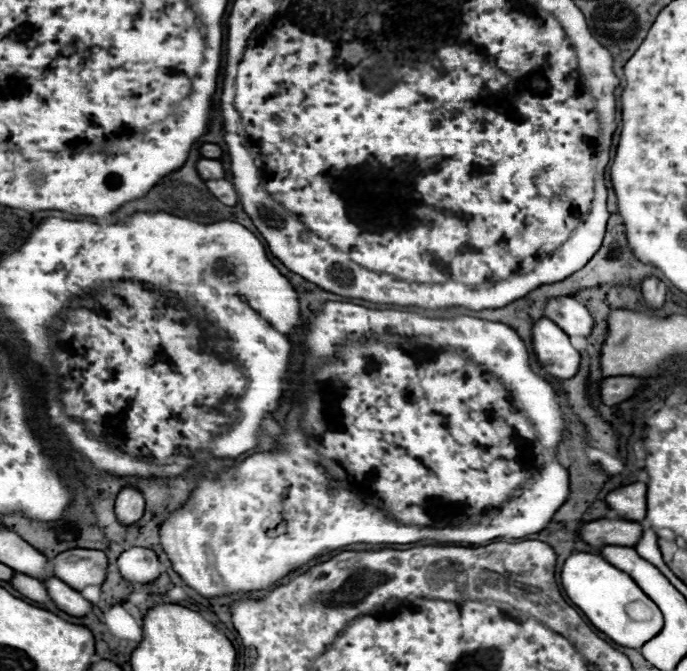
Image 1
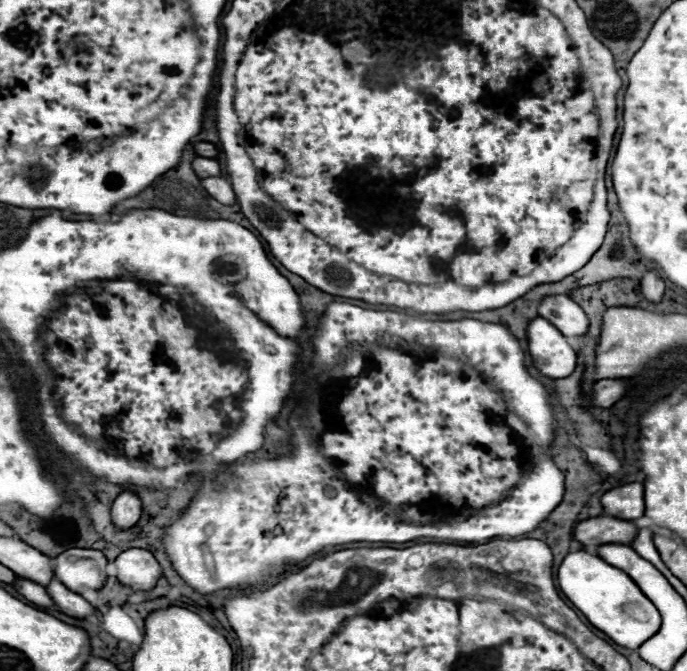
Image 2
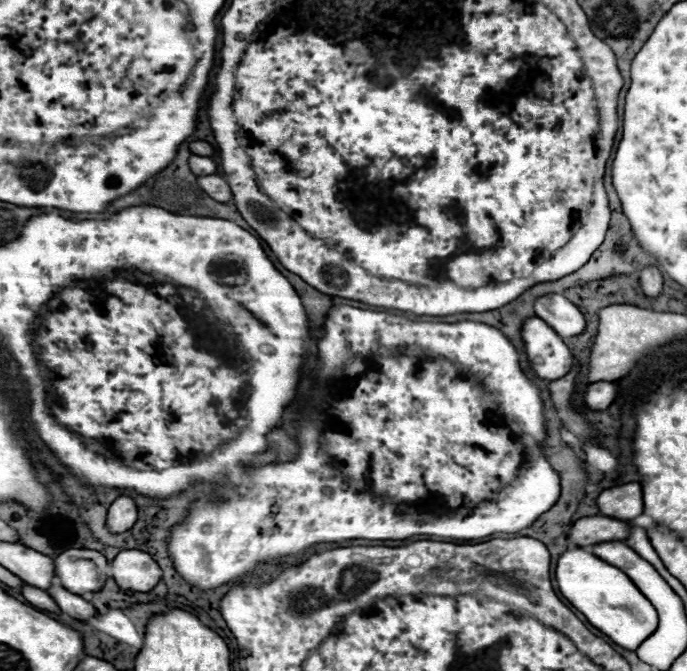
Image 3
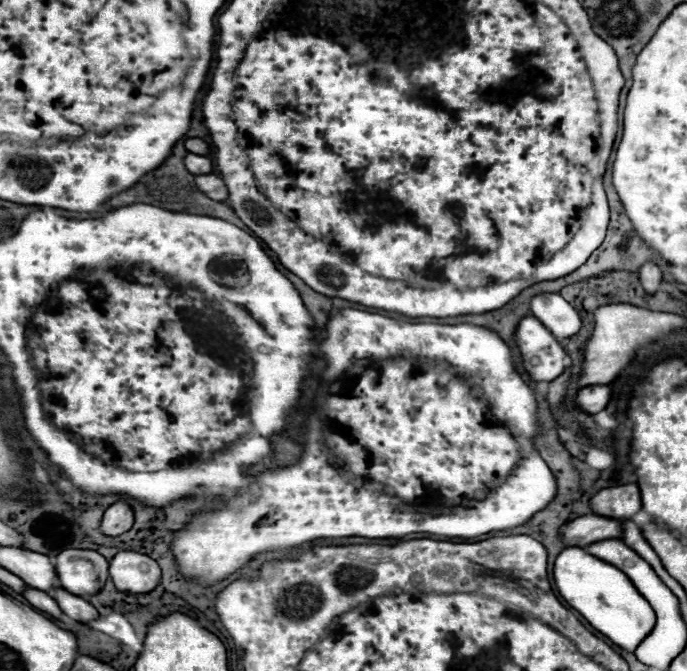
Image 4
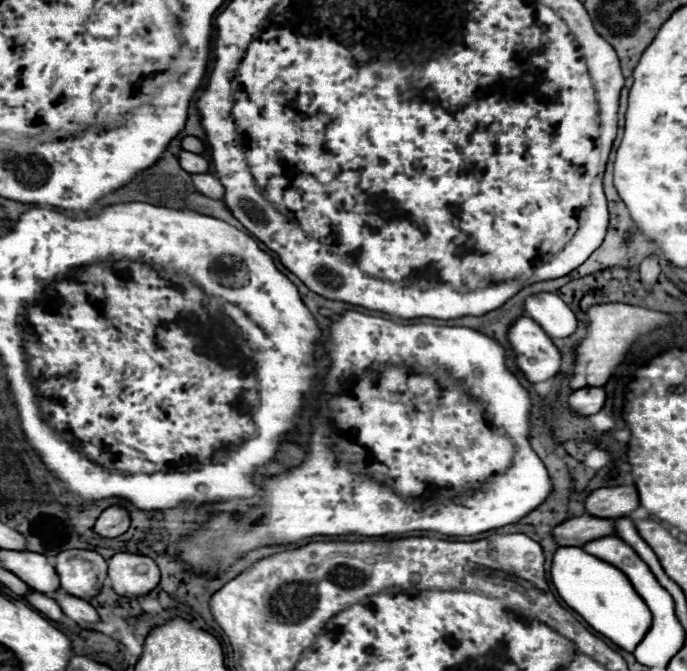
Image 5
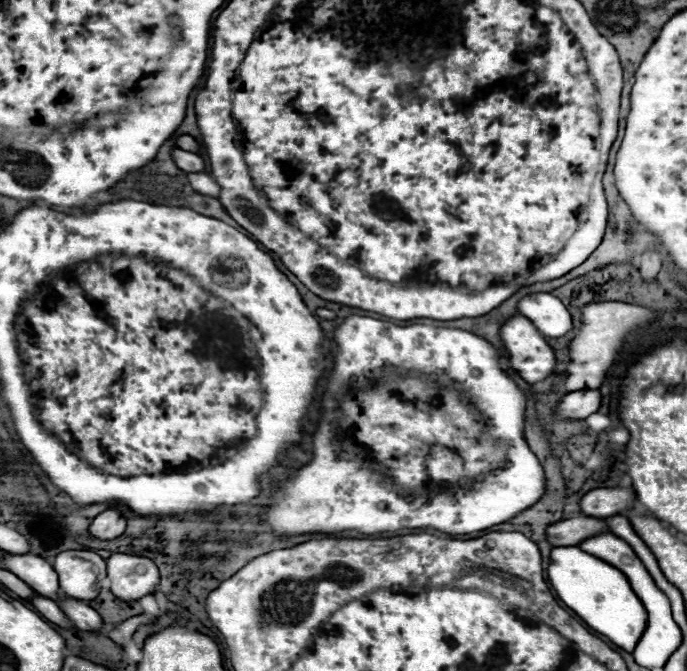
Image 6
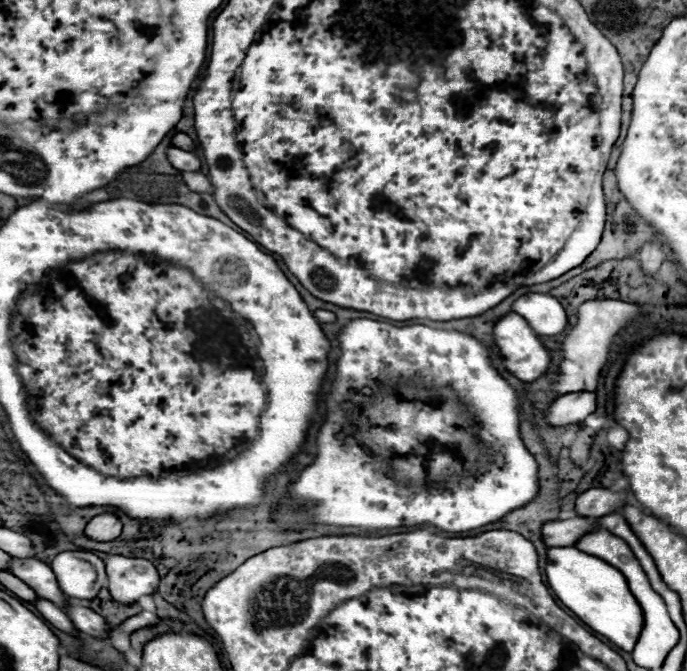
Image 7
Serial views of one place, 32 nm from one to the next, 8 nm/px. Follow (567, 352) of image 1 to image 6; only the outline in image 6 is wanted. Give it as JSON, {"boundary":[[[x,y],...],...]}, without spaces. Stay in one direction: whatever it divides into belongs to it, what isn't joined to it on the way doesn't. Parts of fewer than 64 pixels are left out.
{"boundary":[[[514,316],[504,324],[502,348],[510,358],[510,368],[530,384],[546,380],[556,372],[554,348],[524,316]]]}

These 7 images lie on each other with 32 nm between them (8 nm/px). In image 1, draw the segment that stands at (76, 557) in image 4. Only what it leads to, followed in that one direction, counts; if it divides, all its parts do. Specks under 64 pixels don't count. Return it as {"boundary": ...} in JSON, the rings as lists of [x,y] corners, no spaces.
{"boundary":[[[66,550],[54,558],[52,572],[56,578],[80,592],[86,586],[104,582],[108,574],[108,560],[106,554],[100,550]]]}

